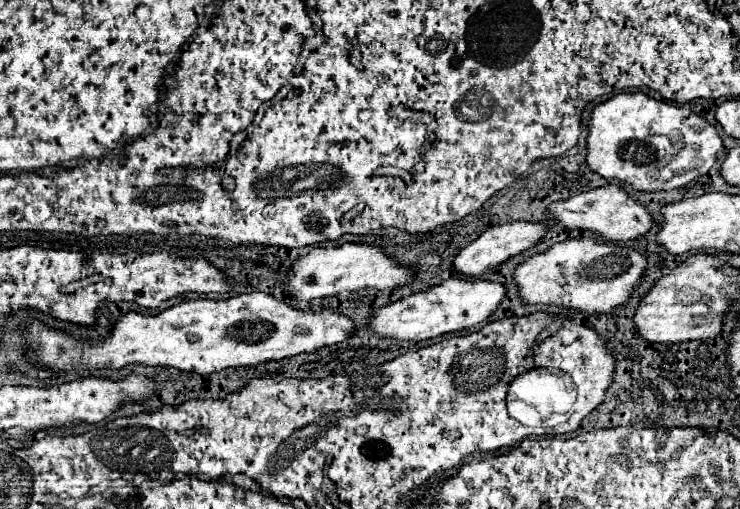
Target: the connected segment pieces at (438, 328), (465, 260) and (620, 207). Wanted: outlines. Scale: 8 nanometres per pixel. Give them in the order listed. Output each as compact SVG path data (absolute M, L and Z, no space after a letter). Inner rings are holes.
M445 280L439 286L433 286L429 290L411 294L399 302L393 302L385 308L375 310L371 318L371 328L379 338L397 338L397 340L413 340L423 342L429 338L437 338L443 334L453 334L463 328L481 324L487 320L501 300L505 298L507 288L493 280Z
M509 222L509 224L501 224L501 226L491 226L489 230L485 230L475 242L471 242L469 246L465 246L457 258L455 258L455 270L461 274L467 274L469 278L477 278L481 274L485 274L487 270L495 270L499 264L507 262L509 258L523 254L525 250L533 248L535 244L539 244L543 240L543 236L549 232L549 228L543 222Z
M603 186L603 188L573 196L569 200L555 202L551 206L551 214L555 216L557 222L561 222L567 228L593 230L593 232L605 236L607 240L635 240L639 236L645 236L653 224L651 214L641 206L641 202L631 198L619 186Z

